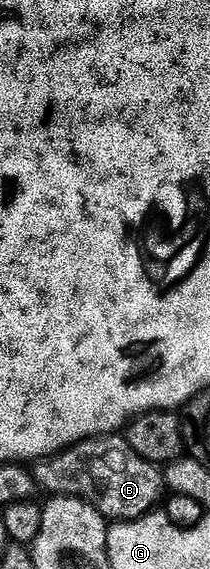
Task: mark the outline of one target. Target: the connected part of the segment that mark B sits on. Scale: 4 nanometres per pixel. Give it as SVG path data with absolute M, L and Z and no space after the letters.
M101 435L79 441L75 447L55 454L51 459L41 460L35 466L34 476L41 490L49 489L52 495L81 497L112 523L137 521L153 512L166 493L163 472L139 457L120 435Z

